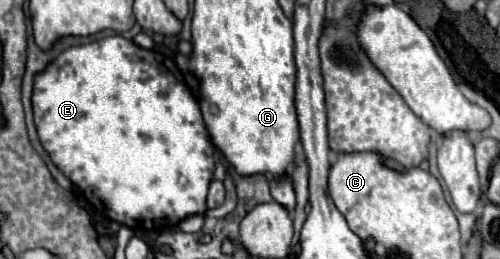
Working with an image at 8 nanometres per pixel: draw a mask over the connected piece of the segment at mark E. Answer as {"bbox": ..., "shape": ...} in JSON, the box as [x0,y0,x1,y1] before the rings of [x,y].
{"bbox":[33,36,215,228],"shape":[[[107,36],[107,38],[101,38],[101,40],[89,42],[89,44],[71,46],[67,50],[63,50],[53,62],[47,64],[47,68],[43,72],[39,72],[35,76],[35,84],[33,84],[33,114],[35,114],[35,126],[37,126],[37,132],[39,132],[39,138],[41,138],[41,146],[51,156],[53,164],[111,222],[117,222],[117,224],[129,226],[129,228],[137,228],[145,220],[155,220],[161,226],[177,226],[187,216],[205,214],[207,212],[205,198],[207,198],[207,190],[209,190],[209,184],[213,180],[213,168],[215,168],[213,146],[209,142],[207,128],[205,128],[199,104],[197,104],[197,100],[193,96],[193,90],[185,82],[185,76],[181,74],[181,70],[173,62],[163,60],[157,52],[145,50],[145,48],[137,46],[133,40],[127,40],[123,36]]]}

